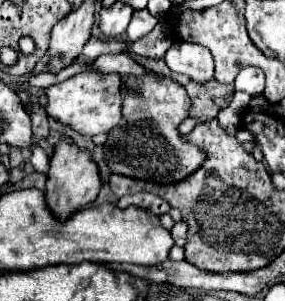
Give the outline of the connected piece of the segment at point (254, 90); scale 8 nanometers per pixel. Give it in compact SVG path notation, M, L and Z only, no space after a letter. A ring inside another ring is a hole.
M247 67L239 71L239 75L235 77L235 91L245 91L249 95L261 95L263 83L265 83L263 71L259 71L259 67Z

